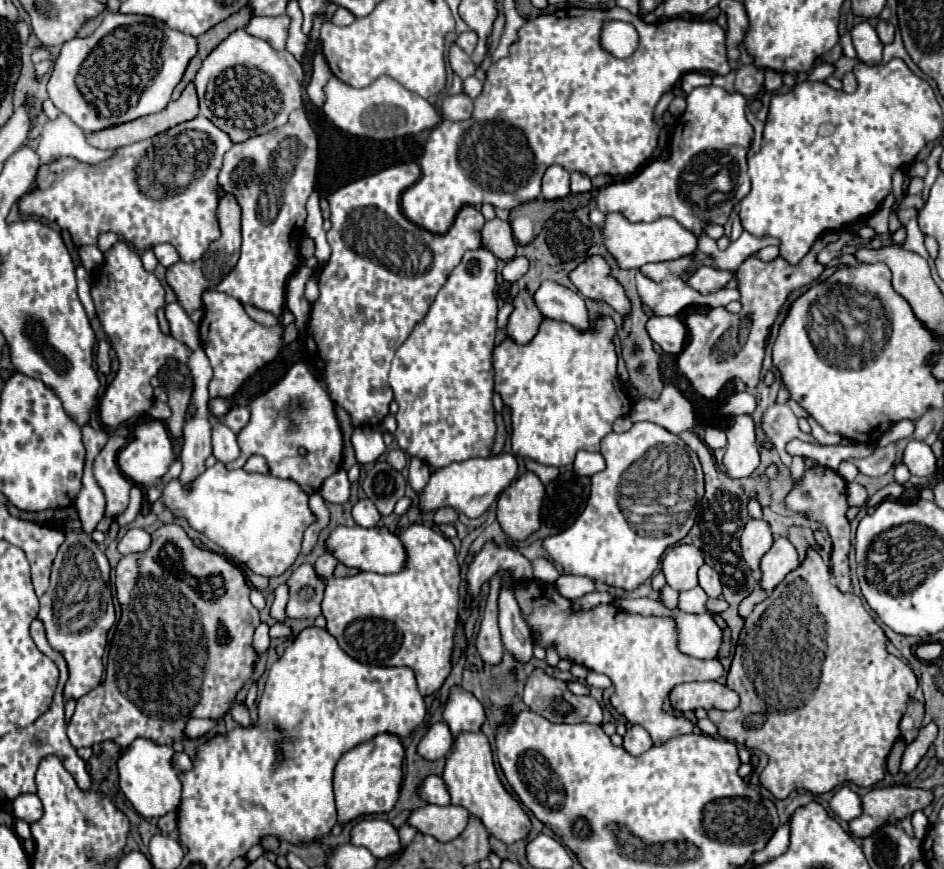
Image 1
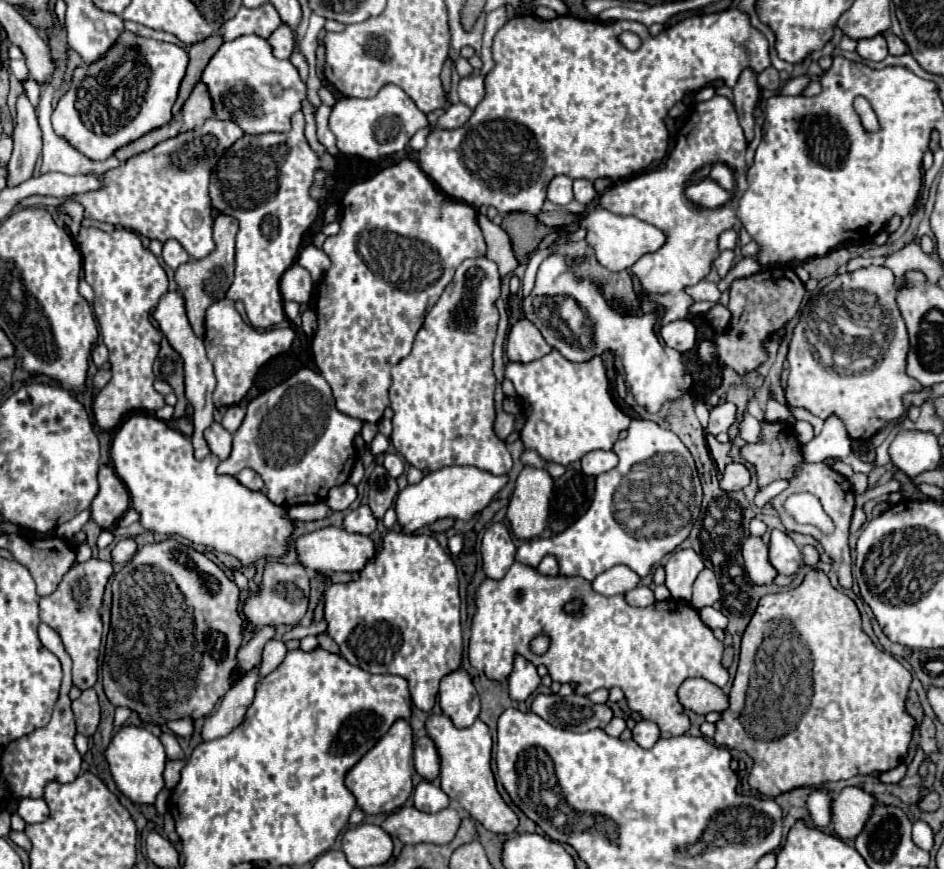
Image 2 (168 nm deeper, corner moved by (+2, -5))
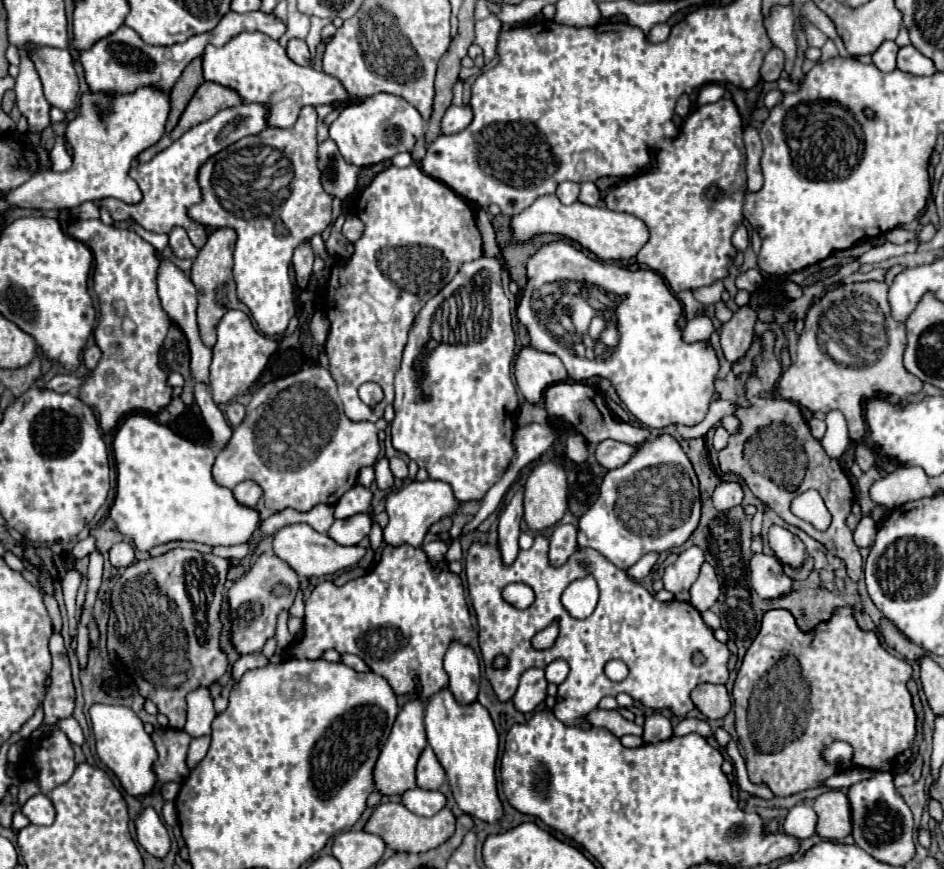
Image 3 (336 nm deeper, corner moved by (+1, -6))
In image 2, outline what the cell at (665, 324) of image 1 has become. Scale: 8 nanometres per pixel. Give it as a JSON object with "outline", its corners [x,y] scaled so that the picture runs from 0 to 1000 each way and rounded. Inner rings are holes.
{"outline":[[[724,367],[724,369],[713,369],[709,374],[702,374],[700,376],[700,388],[704,390],[704,395],[721,406],[726,404],[732,404],[738,395],[738,376],[730,369],[730,367]]]}

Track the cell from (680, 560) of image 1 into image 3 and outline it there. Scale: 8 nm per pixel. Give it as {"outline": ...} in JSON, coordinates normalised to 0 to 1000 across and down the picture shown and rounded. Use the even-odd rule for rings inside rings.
{"outline":[[[733,628],[729,633],[725,633],[714,649],[706,651],[703,663],[701,663],[703,677],[708,681],[712,681],[714,686],[725,681],[725,679],[731,679],[731,674],[739,665],[739,658],[742,658],[744,649],[746,649],[746,638],[739,628]]]}

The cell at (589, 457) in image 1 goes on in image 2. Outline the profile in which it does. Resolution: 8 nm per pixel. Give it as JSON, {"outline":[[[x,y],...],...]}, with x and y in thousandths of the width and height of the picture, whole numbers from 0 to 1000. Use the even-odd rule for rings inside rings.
{"outline":[[[632,517],[632,519],[622,521],[615,528],[615,540],[618,540],[618,544],[632,549],[632,547],[649,540],[654,533],[656,533],[656,526],[651,526],[651,519],[637,519],[637,517]]]}

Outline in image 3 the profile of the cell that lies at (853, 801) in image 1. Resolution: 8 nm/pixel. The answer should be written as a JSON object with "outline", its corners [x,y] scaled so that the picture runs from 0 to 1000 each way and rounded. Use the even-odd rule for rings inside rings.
{"outline":[[[843,925],[841,930],[837,930],[833,939],[831,955],[841,964],[858,964],[860,960],[864,960],[864,946],[867,946],[867,939],[860,928]]]}

